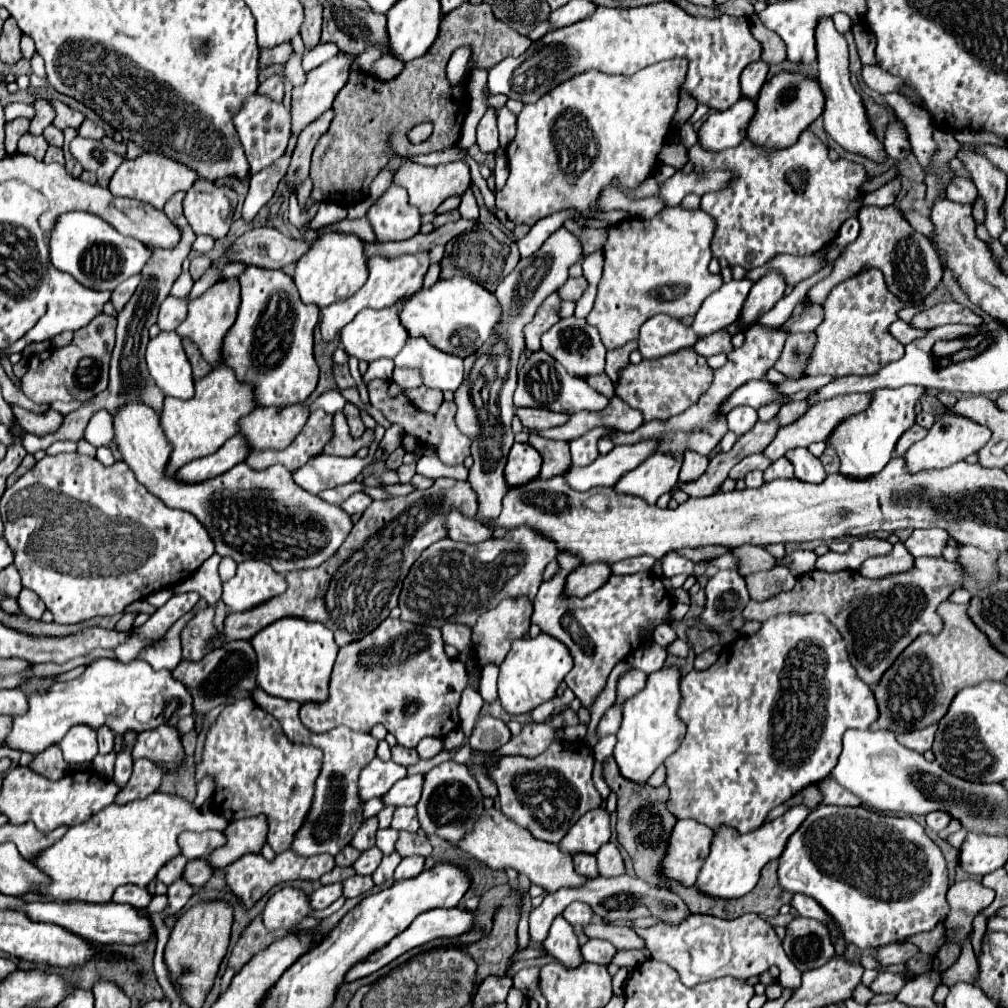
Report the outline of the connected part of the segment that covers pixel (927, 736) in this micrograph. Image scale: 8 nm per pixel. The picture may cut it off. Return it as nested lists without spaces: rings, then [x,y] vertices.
[[[932,724],[928,728],[922,728],[922,730],[912,730],[912,732],[906,732],[906,734],[900,734],[898,736],[898,742],[902,746],[908,746],[916,752],[926,752],[932,748],[932,742],[934,742],[934,734],[938,730],[938,724]]]

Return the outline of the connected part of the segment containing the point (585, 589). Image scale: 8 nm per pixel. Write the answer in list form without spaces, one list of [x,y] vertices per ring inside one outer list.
[[[596,562],[590,566],[580,564],[576,570],[572,570],[566,576],[562,594],[574,596],[574,598],[584,598],[584,596],[592,594],[594,590],[598,590],[606,582],[606,578],[610,578],[610,566],[606,566],[604,562]]]

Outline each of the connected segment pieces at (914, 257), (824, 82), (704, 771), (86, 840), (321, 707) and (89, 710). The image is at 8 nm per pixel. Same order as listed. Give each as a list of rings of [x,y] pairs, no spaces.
[[[890,204],[884,208],[864,206],[858,212],[858,220],[862,224],[860,236],[856,238],[856,242],[846,246],[844,252],[836,258],[832,274],[808,290],[808,300],[822,304],[826,300],[826,294],[836,284],[858,274],[858,270],[878,268],[884,272],[886,284],[898,298],[902,298],[906,302],[910,302],[910,300],[922,302],[934,290],[934,286],[938,286],[942,272],[944,272],[934,246],[930,246],[930,242],[908,224],[904,212],[896,204]]]
[[[828,16],[818,20],[818,24],[816,24],[816,52],[818,52],[818,84],[826,98],[826,108],[822,114],[826,132],[846,150],[862,154],[870,160],[882,162],[886,158],[886,152],[884,152],[882,144],[876,140],[876,134],[872,132],[872,126],[868,124],[862,100],[850,84],[848,44],[846,44],[844,36],[834,28],[832,18],[828,18]]]
[[[786,612],[786,614],[778,614],[766,622],[762,622],[760,630],[752,636],[738,636],[734,642],[730,642],[730,646],[724,646],[718,660],[706,668],[706,670],[692,670],[688,672],[682,682],[682,702],[680,702],[680,718],[686,722],[686,736],[680,744],[680,748],[666,758],[666,770],[668,770],[668,778],[666,784],[670,786],[670,810],[674,810],[674,814],[678,814],[678,818],[696,818],[698,822],[710,826],[712,830],[718,830],[720,824],[728,824],[734,826],[740,832],[750,832],[756,830],[766,814],[782,804],[784,800],[788,800],[792,794],[796,794],[800,788],[818,782],[818,778],[826,778],[832,768],[836,766],[838,754],[842,750],[842,734],[848,728],[862,728],[866,730],[876,718],[878,718],[878,706],[874,700],[874,692],[868,684],[864,684],[858,676],[854,666],[848,660],[846,654],[846,646],[838,634],[838,630],[828,622],[826,616],[816,614],[816,612],[808,612],[808,614],[798,614],[798,612]]]
[[[154,792],[142,800],[128,804],[110,804],[88,822],[72,826],[54,846],[46,848],[36,858],[36,866],[46,872],[52,882],[48,888],[38,888],[44,900],[84,900],[104,904],[122,884],[148,886],[158,870],[178,856],[182,850],[176,842],[184,830],[224,831],[228,821],[214,812],[200,812],[194,802],[178,794]]]
[[[386,618],[378,624],[376,630],[366,634],[364,638],[350,642],[340,648],[336,666],[330,678],[328,700],[306,702],[300,706],[300,720],[312,732],[328,732],[336,726],[348,726],[350,730],[370,732],[374,724],[382,722],[388,732],[392,732],[398,744],[406,748],[416,748],[416,744],[424,736],[444,738],[452,728],[460,724],[458,720],[458,702],[460,694],[468,684],[468,674],[464,664],[454,658],[454,662],[444,654],[444,642],[438,628],[416,626],[408,622],[400,622],[394,618]]]
[[[100,658],[92,662],[82,676],[68,680],[68,682],[56,682],[46,694],[36,694],[34,698],[28,698],[28,706],[30,710],[24,716],[18,716],[12,720],[14,726],[12,726],[10,736],[6,738],[6,744],[10,748],[18,748],[22,752],[34,752],[34,754],[44,752],[52,744],[58,744],[74,724],[88,724],[92,728],[110,726],[120,736],[126,730],[136,730],[136,732],[152,730],[160,726],[162,722],[176,726],[180,718],[194,714],[194,700],[186,684],[176,680],[172,676],[172,670],[154,672],[152,666],[140,658],[134,658],[128,664],[120,660],[112,660],[112,658]]]

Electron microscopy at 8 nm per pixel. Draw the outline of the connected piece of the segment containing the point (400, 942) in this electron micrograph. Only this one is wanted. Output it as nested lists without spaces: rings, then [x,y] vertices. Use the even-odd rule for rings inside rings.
[[[460,906],[450,908],[450,910],[438,908],[438,910],[430,910],[430,912],[426,912],[426,914],[420,914],[402,934],[398,934],[398,938],[394,938],[394,942],[390,942],[390,946],[384,946],[378,954],[370,954],[370,958],[366,958],[366,960],[360,962],[358,966],[354,966],[354,968],[346,974],[346,982],[358,980],[358,978],[364,978],[364,976],[370,976],[372,972],[384,968],[386,964],[390,964],[392,960],[396,960],[396,958],[402,956],[404,952],[408,952],[408,950],[412,950],[412,948],[416,948],[416,946],[422,946],[422,944],[426,944],[426,942],[430,942],[430,940],[458,938],[458,936],[462,936],[462,934],[466,934],[466,932],[470,932],[470,930],[474,928],[474,918],[476,918],[476,914],[474,914],[472,910],[466,910],[466,908],[460,908]]]

